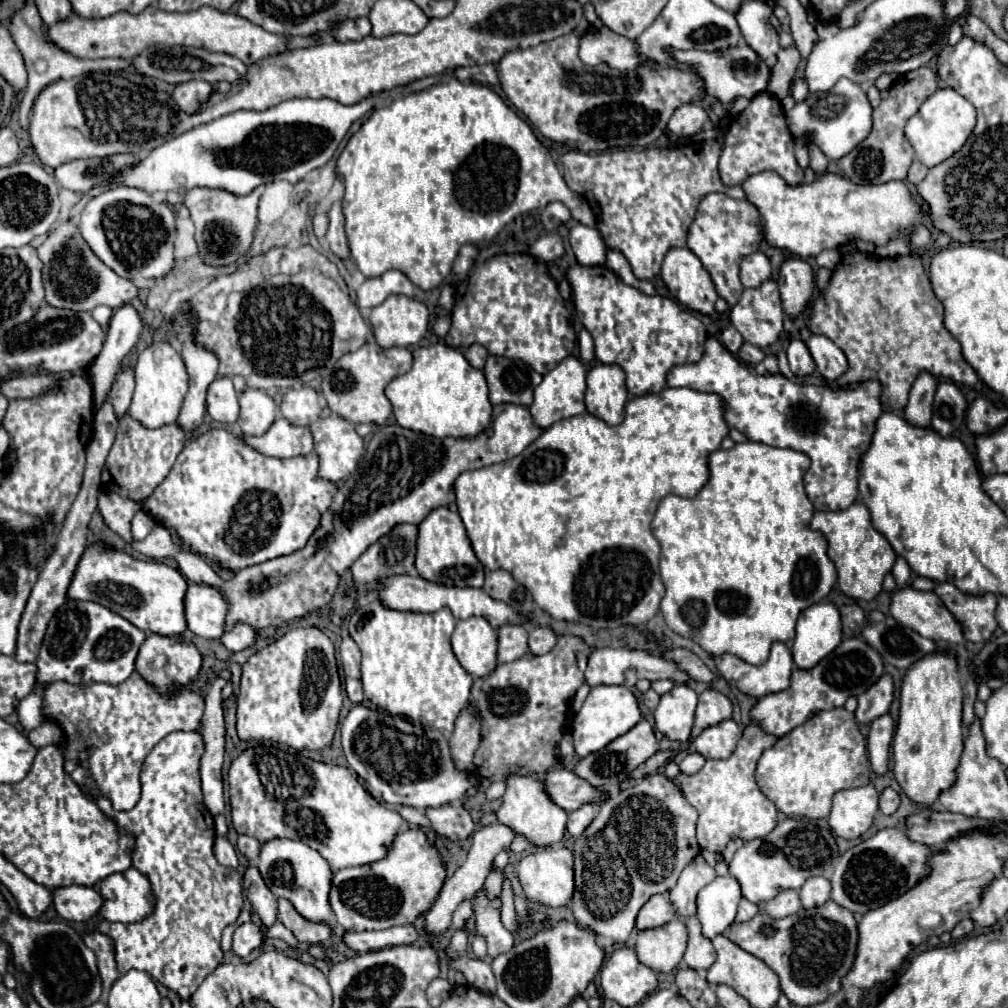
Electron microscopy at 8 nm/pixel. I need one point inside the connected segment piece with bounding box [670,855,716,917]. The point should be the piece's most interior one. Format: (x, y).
(683, 896)

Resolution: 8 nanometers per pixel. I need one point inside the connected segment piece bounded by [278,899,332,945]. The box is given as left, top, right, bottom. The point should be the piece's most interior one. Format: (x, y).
(306, 932)

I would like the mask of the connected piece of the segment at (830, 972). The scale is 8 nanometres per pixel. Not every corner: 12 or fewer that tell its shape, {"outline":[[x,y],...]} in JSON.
{"outline":[[832,901],[788,919],[758,913],[728,939],[780,977],[794,1005],[840,991],[858,949]]}

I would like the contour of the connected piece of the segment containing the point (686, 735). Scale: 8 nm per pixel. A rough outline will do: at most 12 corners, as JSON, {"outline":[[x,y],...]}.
{"outline":[[674,685],[654,711],[656,729],[688,743],[698,693]]}

